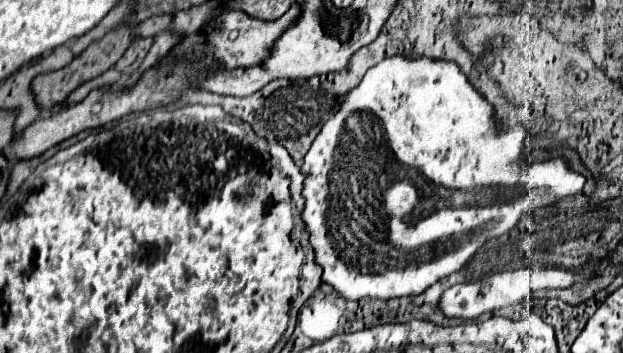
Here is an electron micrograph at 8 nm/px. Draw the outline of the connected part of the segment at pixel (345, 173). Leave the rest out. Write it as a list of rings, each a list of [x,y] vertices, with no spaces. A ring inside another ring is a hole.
[[[391,55],[391,57],[385,57],[381,63],[377,63],[375,67],[371,67],[365,73],[363,81],[355,89],[345,93],[345,97],[339,105],[339,111],[323,125],[323,129],[315,137],[315,141],[313,141],[311,149],[307,151],[303,165],[301,165],[303,173],[307,175],[307,179],[303,181],[305,207],[301,211],[301,219],[307,227],[309,243],[313,245],[313,251],[315,251],[315,261],[323,267],[323,277],[321,277],[323,283],[331,285],[341,297],[351,299],[351,301],[359,301],[363,297],[393,299],[393,297],[405,297],[405,295],[419,295],[433,283],[437,283],[443,277],[465,267],[465,263],[469,261],[469,257],[467,257],[469,247],[475,245],[475,243],[467,243],[467,241],[483,241],[483,245],[485,245],[487,241],[497,239],[497,237],[509,233],[511,229],[515,229],[525,215],[533,215],[533,211],[537,211],[537,209],[551,207],[551,205],[555,205],[555,201],[561,201],[569,195],[579,195],[583,191],[585,177],[581,173],[575,173],[571,169],[569,161],[565,161],[563,157],[557,155],[553,159],[533,161],[533,163],[523,159],[521,157],[523,142],[527,134],[525,128],[523,125],[516,125],[500,129],[494,121],[493,114],[493,105],[467,79],[467,75],[461,71],[461,67],[449,59],[431,59],[431,57],[423,57],[423,55],[409,59],[403,55]],[[379,167],[385,169],[385,189],[381,189],[381,185],[379,185]],[[435,213],[445,213],[445,241],[435,241]]]

